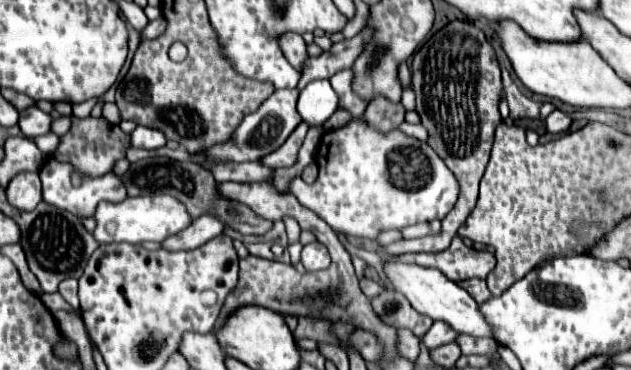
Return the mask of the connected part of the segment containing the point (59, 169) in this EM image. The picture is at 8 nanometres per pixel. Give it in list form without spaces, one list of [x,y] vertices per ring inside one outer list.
[[[50,157],[42,169],[40,169],[40,179],[42,179],[42,197],[46,203],[70,211],[78,217],[92,217],[96,211],[96,205],[100,201],[110,201],[110,203],[118,203],[126,199],[126,189],[122,187],[120,177],[116,177],[114,173],[106,173],[102,177],[86,177],[80,181],[78,187],[72,185],[72,175],[74,175],[74,167],[70,163],[62,163],[54,157]]]

